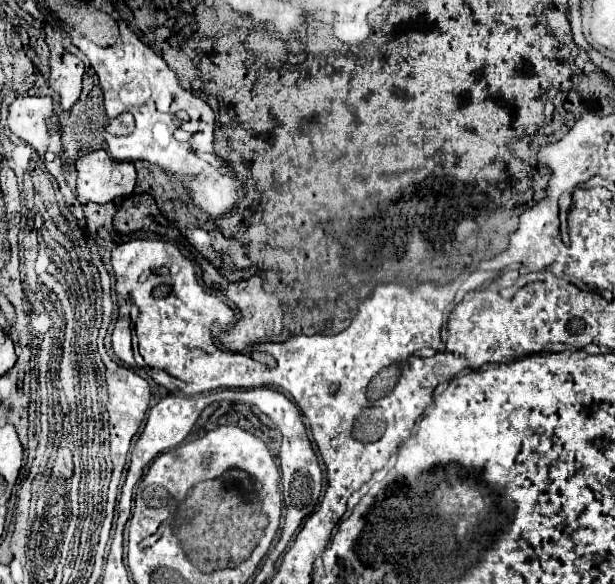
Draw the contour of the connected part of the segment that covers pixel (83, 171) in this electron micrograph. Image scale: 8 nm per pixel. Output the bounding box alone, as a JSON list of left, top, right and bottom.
[75,153,137,203]

